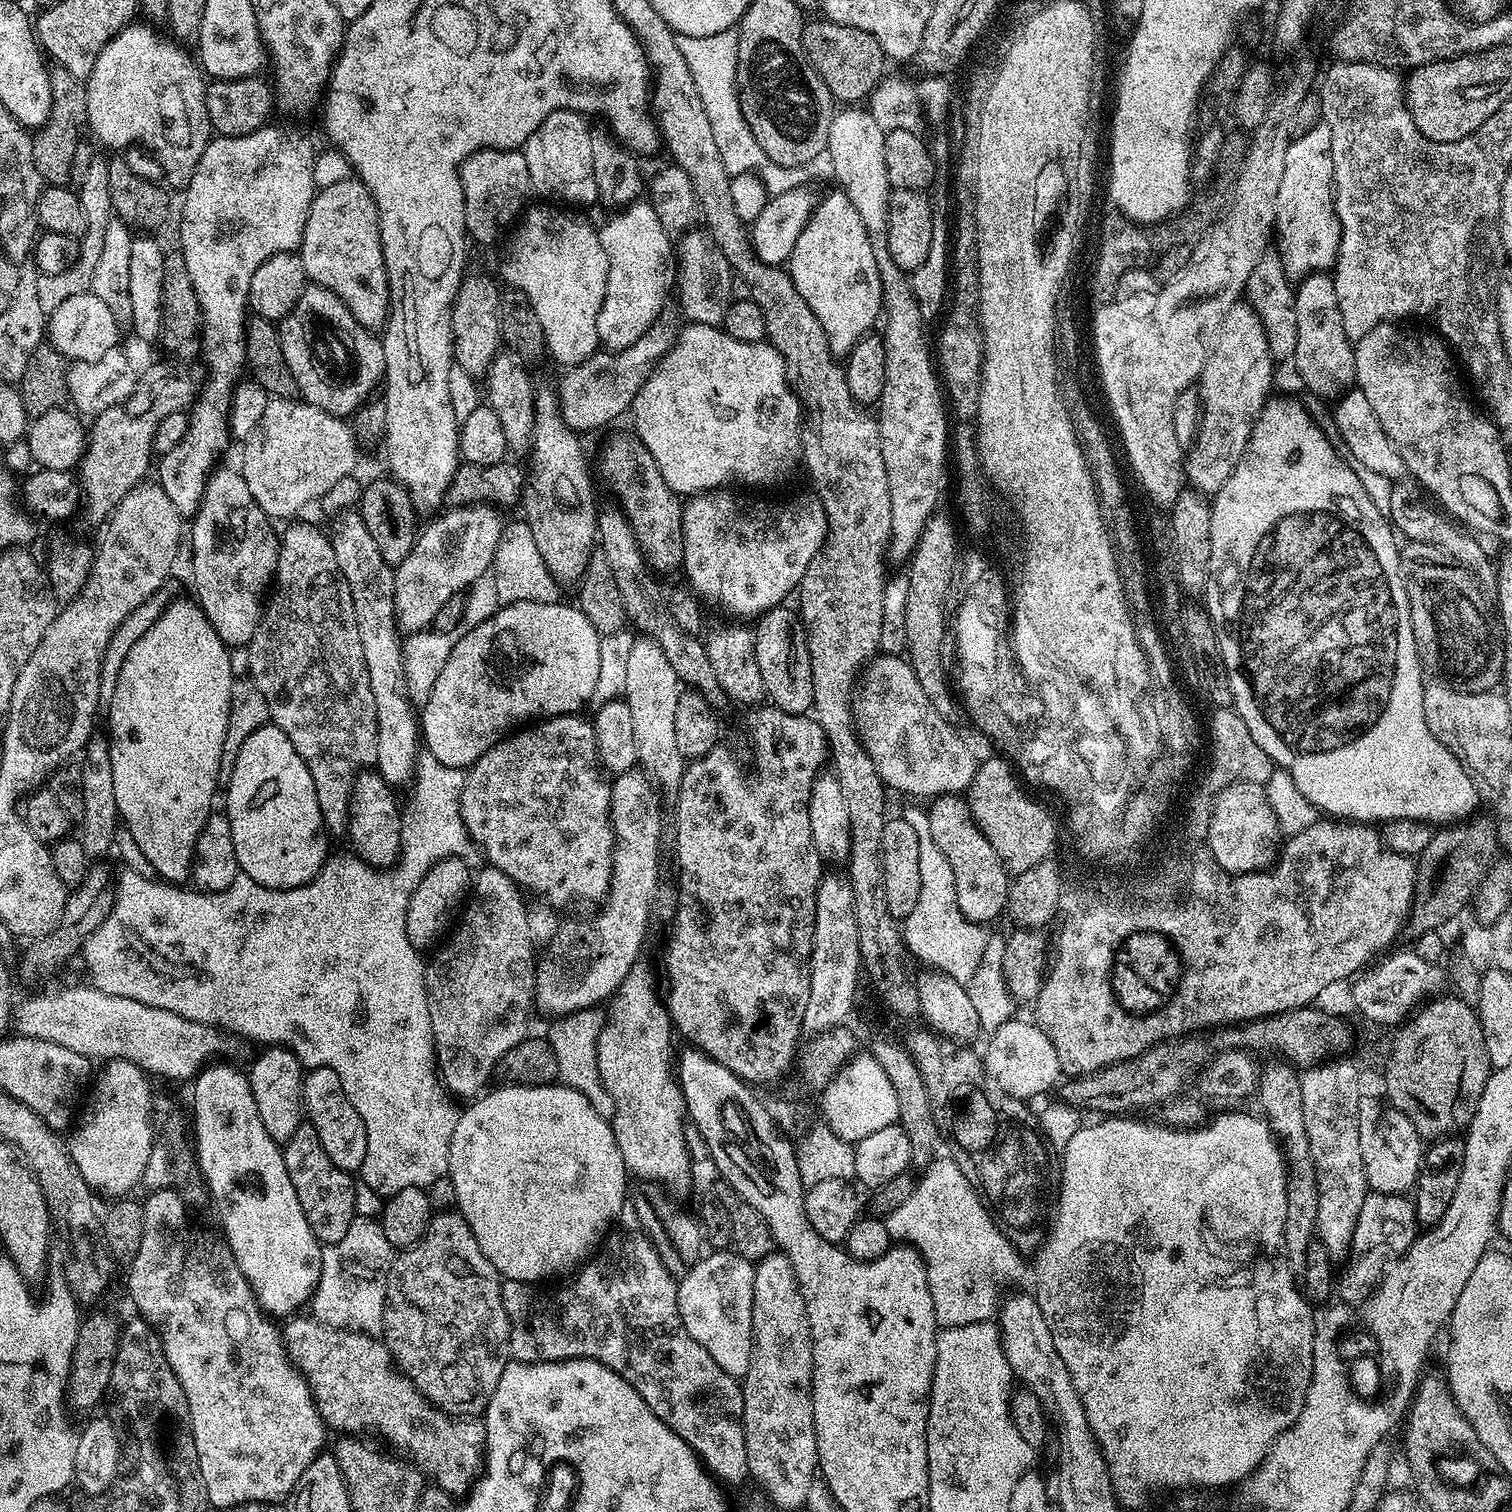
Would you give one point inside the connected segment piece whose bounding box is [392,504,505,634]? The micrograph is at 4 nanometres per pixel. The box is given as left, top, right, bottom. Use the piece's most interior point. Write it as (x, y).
(452, 551)

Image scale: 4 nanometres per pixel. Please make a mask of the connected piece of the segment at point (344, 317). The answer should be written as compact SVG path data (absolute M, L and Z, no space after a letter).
M309 283L298 298L294 310L279 321L280 345L290 366L290 374L296 383L296 391L308 403L318 406L322 411L341 418L351 417L381 387L384 379L384 345L376 340L369 329L356 321L354 314L330 290L321 284Z

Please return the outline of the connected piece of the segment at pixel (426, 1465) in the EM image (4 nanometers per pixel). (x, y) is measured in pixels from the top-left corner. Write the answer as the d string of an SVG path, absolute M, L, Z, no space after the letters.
M304 1314L293 1315L285 1323L289 1324L283 1325L282 1339L292 1364L307 1382L312 1400L325 1425L329 1429L337 1428L335 1431L340 1434L369 1432L372 1436L381 1436L386 1443L397 1448L393 1449L401 1457L415 1464L435 1487L453 1498L463 1497L482 1472L482 1461L486 1456L483 1419L450 1416L441 1408L435 1408L410 1382L410 1378L406 1378L392 1363L392 1355L383 1339L368 1336L364 1332L335 1328L308 1314L300 1315Z

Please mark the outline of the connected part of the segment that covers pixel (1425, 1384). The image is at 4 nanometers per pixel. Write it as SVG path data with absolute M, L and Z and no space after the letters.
M1425 1375L1419 1381L1410 1411L1406 1416L1406 1423L1403 1425L1403 1428L1405 1427L1404 1452L1408 1455L1409 1462L1412 1463L1414 1484L1432 1484L1436 1481L1436 1468L1428 1465L1428 1460L1437 1463L1438 1459L1433 1452L1443 1449L1442 1432L1448 1432L1446 1442L1454 1447L1451 1448L1454 1450L1460 1450L1463 1444L1473 1443L1476 1440L1474 1430L1468 1419L1460 1412L1460 1407L1457 1406L1449 1385L1441 1377L1440 1380L1436 1376Z

